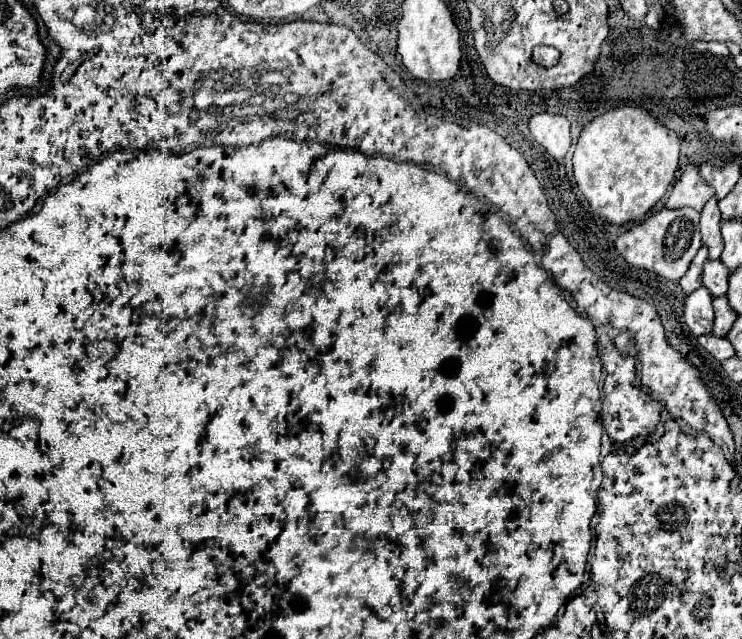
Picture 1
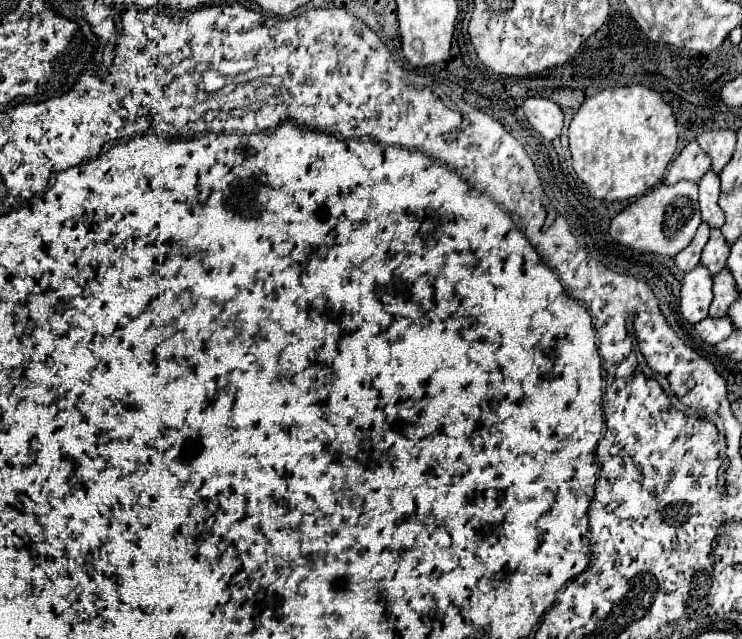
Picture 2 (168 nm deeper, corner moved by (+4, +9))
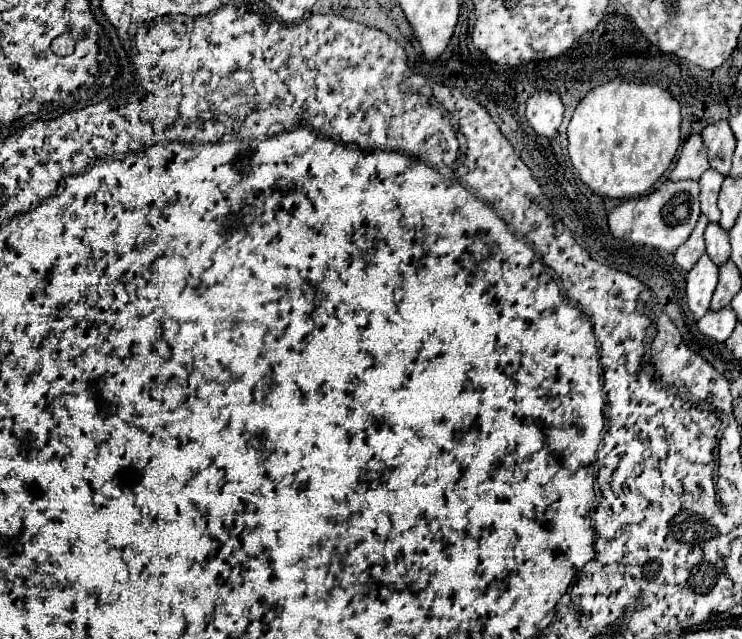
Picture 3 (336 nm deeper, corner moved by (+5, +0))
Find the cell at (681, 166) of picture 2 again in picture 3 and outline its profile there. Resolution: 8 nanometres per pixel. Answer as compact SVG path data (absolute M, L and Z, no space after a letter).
M691 135L683 149L681 155L677 159L675 169L671 171L669 179L671 181L681 181L681 179L693 179L699 181L699 177L703 175L703 171L709 169L709 161L707 161L707 147L701 141L701 135Z

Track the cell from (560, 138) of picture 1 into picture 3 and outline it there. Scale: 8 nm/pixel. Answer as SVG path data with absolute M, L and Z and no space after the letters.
M539 91L527 101L527 123L541 137L553 139L561 125L563 103L557 93Z

